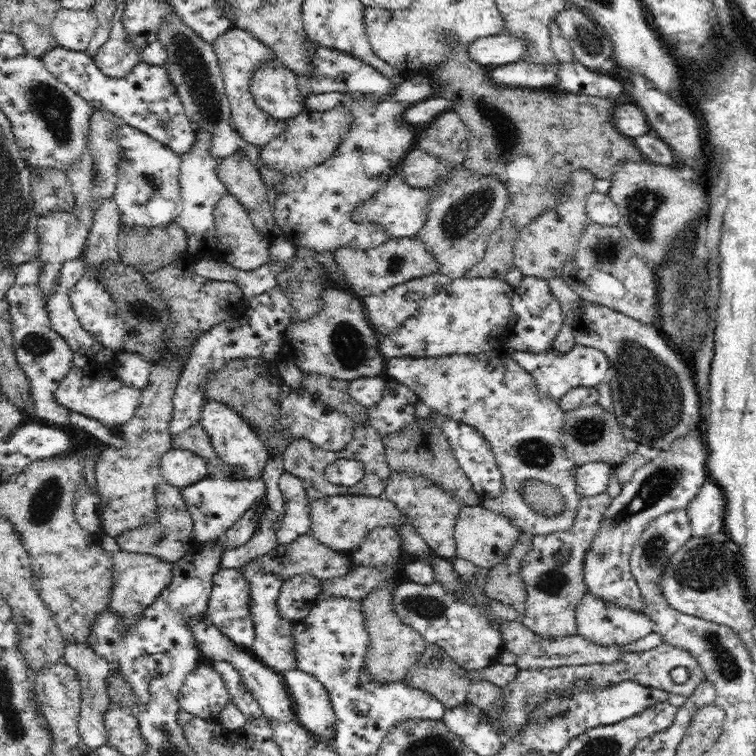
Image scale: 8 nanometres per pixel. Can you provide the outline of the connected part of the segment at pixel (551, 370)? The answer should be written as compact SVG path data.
M575 345L568 354L561 354L554 349L540 353L516 351L514 354L517 364L534 377L538 391L557 401L574 388L597 387L606 380L610 371L610 363L604 353L581 345Z

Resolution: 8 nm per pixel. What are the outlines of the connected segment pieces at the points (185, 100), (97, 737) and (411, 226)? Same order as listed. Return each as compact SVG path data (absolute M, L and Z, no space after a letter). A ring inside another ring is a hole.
M174 10L162 19L157 40L166 49L167 58L163 65L168 73L169 81L177 92L177 97L181 100L185 115L194 126L199 126L211 136L210 154L216 160L221 161L226 156L232 156L234 152L242 150L250 163L256 169L260 168L262 166L259 151L261 147L244 141L231 124L230 101L225 93L221 68L213 46L188 27Z
M86 642L84 644L66 643L63 655L67 665L71 666L80 677L80 712L77 724L79 737L86 746L96 749L108 742L105 712L108 712L111 700L105 679L113 667L108 660L96 654L96 651Z
M396 172L387 181L384 187L378 189L366 202L358 205L351 212L354 222L370 222L381 226L392 239L414 237L422 230L427 219L430 199L434 197L432 187L412 188L401 175Z

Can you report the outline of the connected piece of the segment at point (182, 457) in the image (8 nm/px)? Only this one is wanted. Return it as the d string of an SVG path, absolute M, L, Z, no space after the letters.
M180 447L167 450L160 462L161 481L175 487L189 487L210 476L202 456Z

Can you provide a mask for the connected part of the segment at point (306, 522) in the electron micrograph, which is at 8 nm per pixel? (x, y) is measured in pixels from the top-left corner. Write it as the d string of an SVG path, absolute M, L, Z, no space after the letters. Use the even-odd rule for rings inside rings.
M284 472L279 480L279 487L284 493L286 512L280 520L277 530L278 544L290 544L310 528L309 502L307 491L300 478Z

